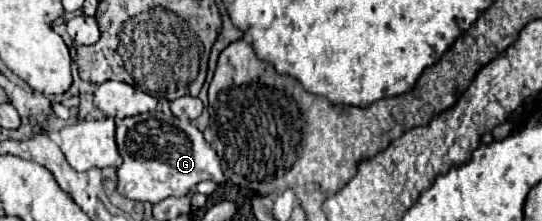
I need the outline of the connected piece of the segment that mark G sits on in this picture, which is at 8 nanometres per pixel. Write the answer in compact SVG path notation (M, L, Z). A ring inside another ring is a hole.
M164 105L164 113L142 113L136 117L126 117L116 125L116 143L118 151L122 157L122 165L116 167L116 191L128 199L142 201L142 203L160 203L168 197L184 197L190 191L196 189L200 181L214 181L214 183L224 183L224 175L220 169L220 161L212 145L202 137L202 133L190 123L190 121L178 121L174 117L168 117L166 111L168 107Z

